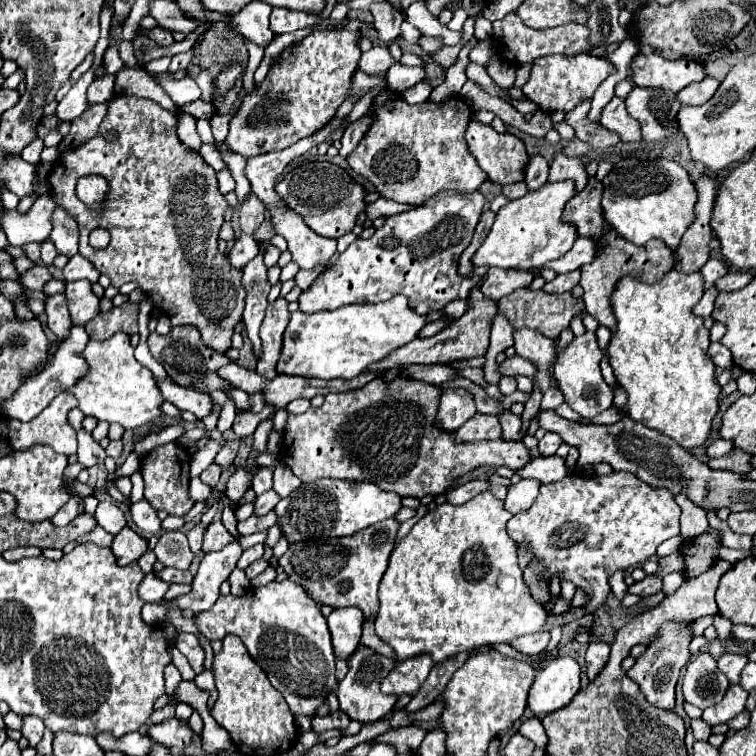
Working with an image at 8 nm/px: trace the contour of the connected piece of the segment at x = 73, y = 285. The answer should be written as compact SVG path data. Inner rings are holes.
M82 279L82 281L70 281L66 283L66 299L68 299L68 311L72 315L72 323L88 323L100 313L100 299L92 293L92 285Z

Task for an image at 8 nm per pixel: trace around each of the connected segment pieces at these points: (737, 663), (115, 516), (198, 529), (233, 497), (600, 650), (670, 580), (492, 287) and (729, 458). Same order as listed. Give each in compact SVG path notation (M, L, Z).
M726 653L718 659L718 669L730 679L730 683L740 683L740 673L744 665L748 663L746 655L736 655L736 653Z
M100 501L98 509L94 513L94 519L100 527L104 527L104 531L108 531L110 535L116 535L124 525L126 525L126 517L124 513L112 503L112 501Z
M196 523L190 531L188 531L188 543L190 543L190 549L192 549L192 553L200 553L200 543L202 543L202 535L204 535L204 531L206 531L206 527L202 525L202 523Z
M246 467L236 469L236 473L228 479L228 489L226 489L226 497L230 499L230 505L234 507L234 503L238 503L242 499L242 495L246 493L250 481L254 477L254 471L246 471Z
M590 643L588 651L586 651L586 675L592 681L600 669L606 665L610 655L610 645L606 643Z
M678 571L671 574L668 574L663 578L663 587L662 592L666 595L673 594L680 585L685 581L684 572Z
M494 267L488 269L488 277L482 283L482 293L488 299L498 301L500 297L506 297L520 287L528 287L532 279L534 277L530 271L500 271L498 267Z
M732 449L728 455L724 457L718 457L718 459L710 459L708 465L714 467L716 471L734 471L734 473L748 473L752 469L750 465L750 459L752 455L744 453L744 451L738 451L738 449Z

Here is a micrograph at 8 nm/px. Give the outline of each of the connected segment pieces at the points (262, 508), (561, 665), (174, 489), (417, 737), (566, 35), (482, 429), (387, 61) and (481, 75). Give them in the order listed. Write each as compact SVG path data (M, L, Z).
M274 489L262 493L258 499L256 499L256 507L254 507L254 513L256 515L266 515L268 511L272 511L276 507L276 503L280 501L280 497L276 495Z
M556 657L536 675L526 705L534 717L548 715L566 707L578 691L580 665L572 657Z
M172 441L172 443L158 445L148 455L140 457L140 473L142 473L142 479L146 483L144 499L154 509L164 509L164 511L168 511L172 515L186 515L194 507L194 501L188 495L190 453L180 443Z
M410 725L410 727L402 727L402 729L392 729L392 731L376 737L374 743L384 741L384 743L394 745L398 753L416 753L420 743L424 741L424 735L426 735L426 731L422 727Z
M508 13L504 19L494 21L494 41L496 41L496 51L504 53L504 59L508 59L510 63L516 65L524 65L524 63L532 63L538 57L544 55L578 55L578 53L590 53L592 45L588 41L590 29L578 23L568 23L564 27L556 27L556 29L532 29L526 27L520 17L516 13Z
M476 413L472 419L468 419L454 437L454 443L472 443L472 441L484 441L484 439L500 439L500 421L494 415L482 415Z
M375 45L369 51L362 53L358 70L370 75L384 73L396 63L390 55L389 49L385 46Z
M468 63L468 67L466 67L466 77L472 79L474 83L478 83L478 85L480 85L484 91L488 91L490 95L502 95L502 97L508 95L506 89L500 89L498 85L494 85L494 81L488 77L488 73L486 73L486 69L484 69L482 65Z

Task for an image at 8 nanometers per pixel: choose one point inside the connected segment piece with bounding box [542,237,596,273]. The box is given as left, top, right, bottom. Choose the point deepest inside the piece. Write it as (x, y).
(583, 252)

